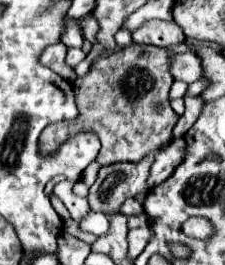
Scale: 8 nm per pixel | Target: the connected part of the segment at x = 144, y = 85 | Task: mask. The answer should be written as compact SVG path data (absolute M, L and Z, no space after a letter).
M131 45L95 61L89 73L75 81L75 95L79 107L77 121L49 125L41 133L41 153L53 153L57 145L65 143L79 131L97 133L101 141L97 161L101 165L139 161L145 153L161 149L165 143L169 143L173 139L173 127L179 119L169 105L169 89L175 81L169 71L171 55L173 51L161 47Z

